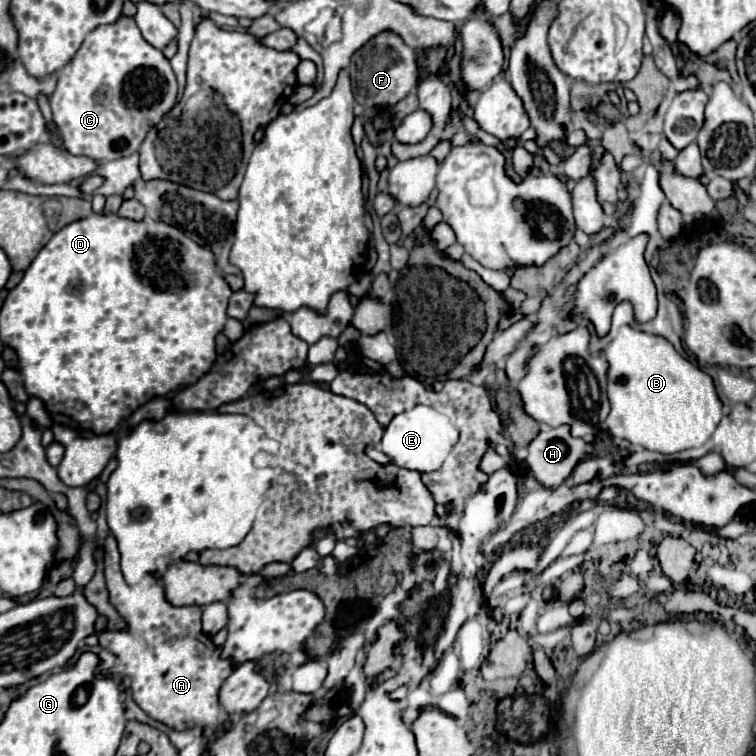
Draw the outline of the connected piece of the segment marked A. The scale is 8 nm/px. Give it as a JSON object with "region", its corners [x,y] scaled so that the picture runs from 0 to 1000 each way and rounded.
{"region":[[[143,709],[138,714],[138,762],[146,786],[146,799],[156,807],[161,820],[167,823],[167,833],[140,833],[132,839],[132,854],[148,862],[156,873],[146,892],[169,894],[175,902],[177,929],[204,952],[212,952],[233,966],[254,963],[265,958],[267,963],[283,960],[291,944],[288,915],[299,897],[307,892],[307,878],[299,870],[291,870],[294,854],[283,854],[280,841],[267,836],[267,804],[265,802],[241,802],[233,804],[220,796],[214,767],[204,759],[193,759],[183,775],[169,775],[159,757],[159,728],[153,722],[153,712]]]}

